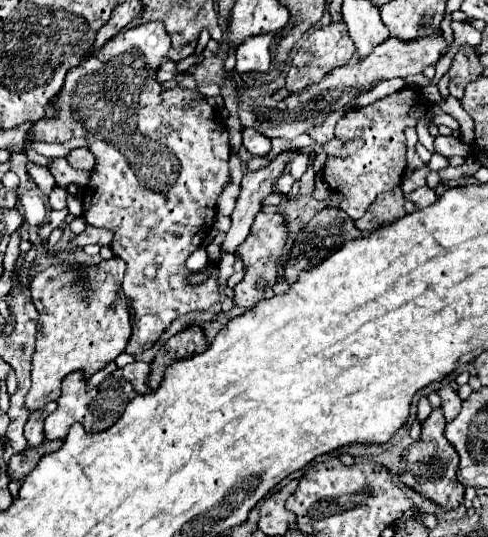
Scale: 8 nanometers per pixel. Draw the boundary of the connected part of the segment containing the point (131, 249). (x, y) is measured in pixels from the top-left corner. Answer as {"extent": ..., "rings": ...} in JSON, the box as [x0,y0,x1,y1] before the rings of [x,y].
{"extent":[27,21,229,353],"rings":[[[149,21],[135,29],[117,33],[99,51],[83,57],[83,61],[67,73],[65,83],[55,97],[55,115],[35,121],[27,131],[35,141],[49,143],[65,143],[71,137],[85,137],[87,147],[97,157],[88,185],[93,192],[86,192],[83,196],[83,217],[89,225],[113,231],[115,237],[111,251],[127,263],[121,287],[127,293],[127,299],[135,301],[135,307],[141,307],[141,313],[135,315],[133,321],[133,335],[125,347],[127,353],[151,349],[177,317],[197,309],[209,309],[221,299],[218,266],[211,267],[211,273],[203,283],[191,285],[187,279],[195,271],[189,271],[185,261],[191,251],[203,245],[203,239],[211,231],[217,213],[217,199],[229,183],[229,133],[215,109],[205,101],[205,95],[191,95],[191,91],[183,87],[163,89],[157,81],[157,69],[169,49],[171,35],[161,21]]]}

